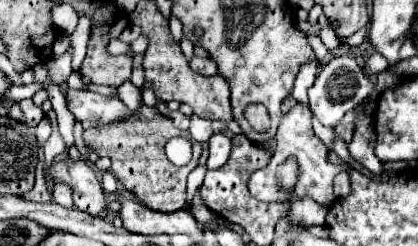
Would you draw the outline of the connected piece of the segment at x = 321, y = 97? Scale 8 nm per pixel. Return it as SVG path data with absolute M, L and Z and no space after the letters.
M343 53L343 55L333 57L331 61L327 61L327 63L319 69L315 83L313 83L313 85L309 87L309 91L307 91L307 93L309 93L309 109L311 109L311 113L315 115L315 119L319 119L319 123L323 123L325 127L335 127L335 125L341 121L341 117L343 117L347 111L351 111L355 105L359 105L365 97L369 97L369 93L371 93L373 89L377 89L379 93L382 93L385 89L395 87L395 85L399 83L401 83L401 78L386 70L380 73L377 83L371 85L371 83L367 81L367 77L363 75L359 63L357 63L351 55L345 55L345 53Z

